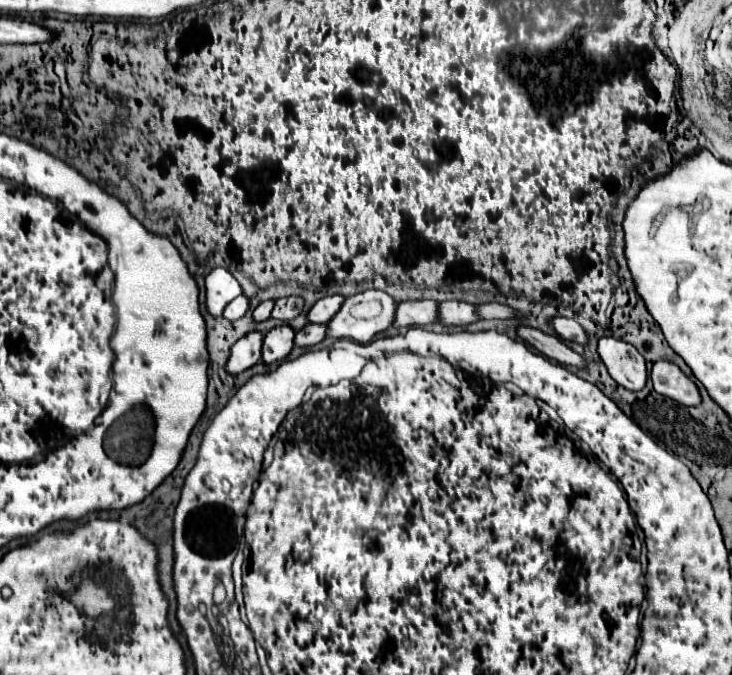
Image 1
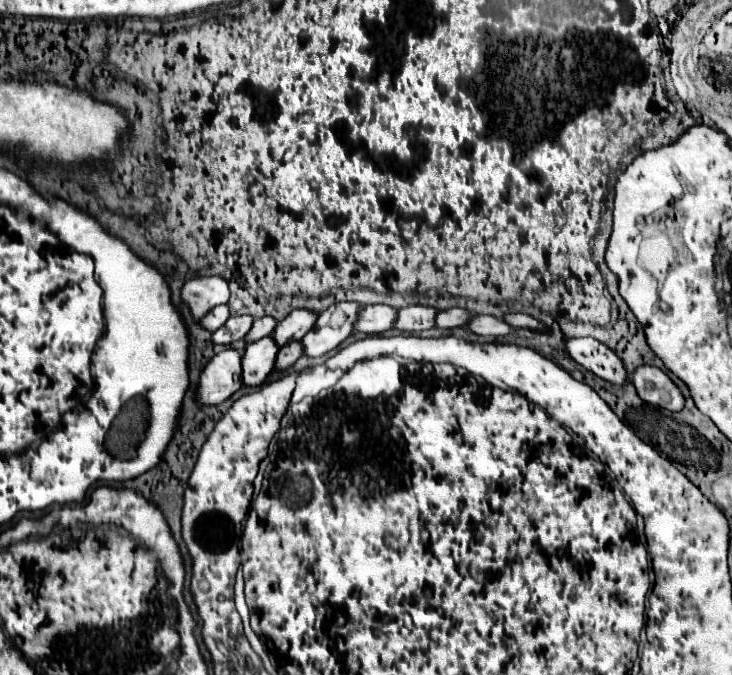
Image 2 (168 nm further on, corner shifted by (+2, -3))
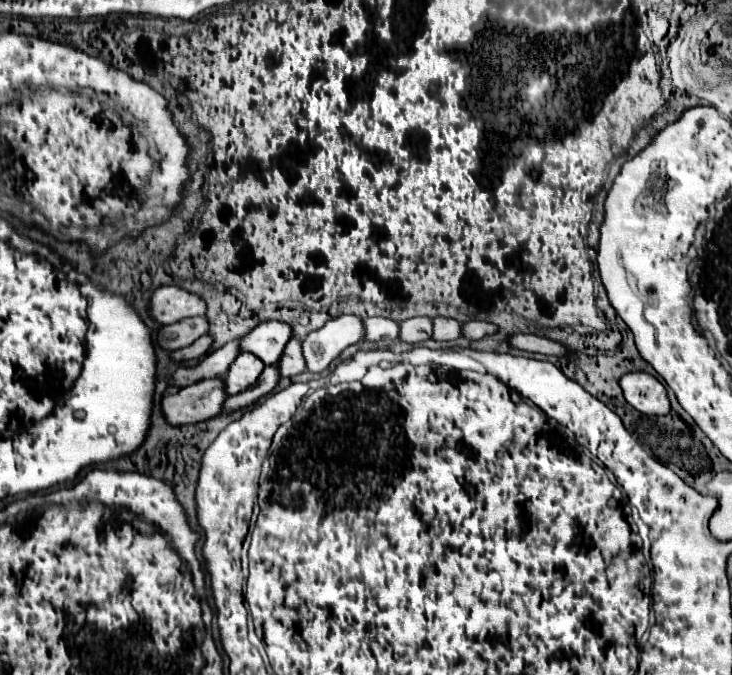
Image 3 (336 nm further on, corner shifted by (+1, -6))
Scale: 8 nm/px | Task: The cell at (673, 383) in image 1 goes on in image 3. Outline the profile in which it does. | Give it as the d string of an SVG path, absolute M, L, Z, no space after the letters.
M626 373L620 387L626 403L644 415L666 415L670 411L664 385L648 373Z

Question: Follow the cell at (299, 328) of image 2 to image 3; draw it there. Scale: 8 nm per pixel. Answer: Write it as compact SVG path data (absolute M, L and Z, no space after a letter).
M264 321L258 327L254 327L248 335L240 337L238 349L240 353L256 355L264 365L274 365L290 337L290 325L280 321Z

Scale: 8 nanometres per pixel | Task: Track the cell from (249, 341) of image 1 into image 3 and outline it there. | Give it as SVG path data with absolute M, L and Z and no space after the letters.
M204 379L176 393L166 393L160 401L162 415L168 425L190 425L206 421L220 413L220 407L226 399L222 393L222 379Z

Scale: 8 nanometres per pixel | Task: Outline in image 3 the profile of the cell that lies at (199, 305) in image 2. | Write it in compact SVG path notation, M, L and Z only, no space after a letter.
M158 287L150 295L148 315L160 325L176 323L186 317L198 317L204 313L206 303L198 295L188 293L180 287Z

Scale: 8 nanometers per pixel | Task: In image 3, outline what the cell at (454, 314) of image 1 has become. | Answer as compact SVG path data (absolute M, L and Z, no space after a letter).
M368 317L362 319L364 325L364 341L384 341L398 337L398 323L384 317Z

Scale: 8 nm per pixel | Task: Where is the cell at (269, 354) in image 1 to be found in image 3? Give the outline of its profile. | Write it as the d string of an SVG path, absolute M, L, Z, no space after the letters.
M238 355L228 367L226 377L222 379L226 395L236 395L238 391L244 391L246 387L254 385L262 369L264 363L260 359L254 359L254 355Z

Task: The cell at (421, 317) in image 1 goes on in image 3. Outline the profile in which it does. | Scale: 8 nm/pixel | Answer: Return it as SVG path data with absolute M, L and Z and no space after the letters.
M342 315L338 319L328 321L318 331L308 333L304 337L304 341L302 341L302 355L306 359L306 371L310 371L310 373L322 373L324 369L328 369L330 361L334 361L348 345L354 345L358 341L362 341L362 319L358 319L354 315Z

